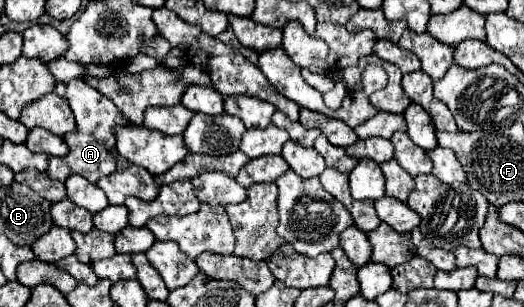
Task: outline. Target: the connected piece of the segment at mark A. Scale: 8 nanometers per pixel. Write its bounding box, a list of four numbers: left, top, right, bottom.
[47,78,131,182]

